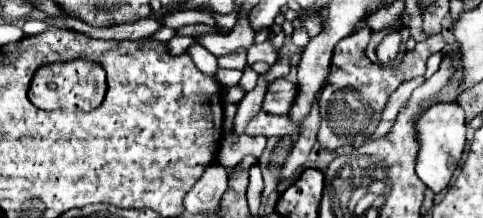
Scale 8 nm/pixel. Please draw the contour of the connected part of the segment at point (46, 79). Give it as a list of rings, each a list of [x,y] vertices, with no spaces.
[[[76,60],[42,66],[30,84],[30,100],[42,110],[78,110],[90,112],[98,108],[106,94],[106,74],[96,62]]]

